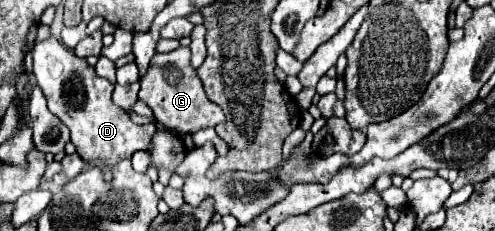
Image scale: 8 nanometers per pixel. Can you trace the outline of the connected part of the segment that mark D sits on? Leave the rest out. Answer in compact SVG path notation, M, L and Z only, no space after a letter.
M50 36L46 42L38 42L32 48L34 56L34 76L42 88L48 110L68 126L72 134L72 144L78 148L78 154L90 164L116 164L124 158L130 158L136 150L150 150L150 138L156 132L154 124L134 124L126 112L112 104L112 90L106 78L96 76L94 68L86 64L84 58L78 58L72 50L62 46L56 38Z

